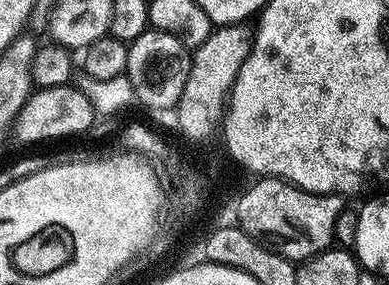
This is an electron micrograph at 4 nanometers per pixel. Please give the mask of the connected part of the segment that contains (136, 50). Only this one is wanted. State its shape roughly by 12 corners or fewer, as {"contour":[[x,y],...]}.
{"contour":[[148,28],[125,76],[150,110],[177,107],[191,51]]}

